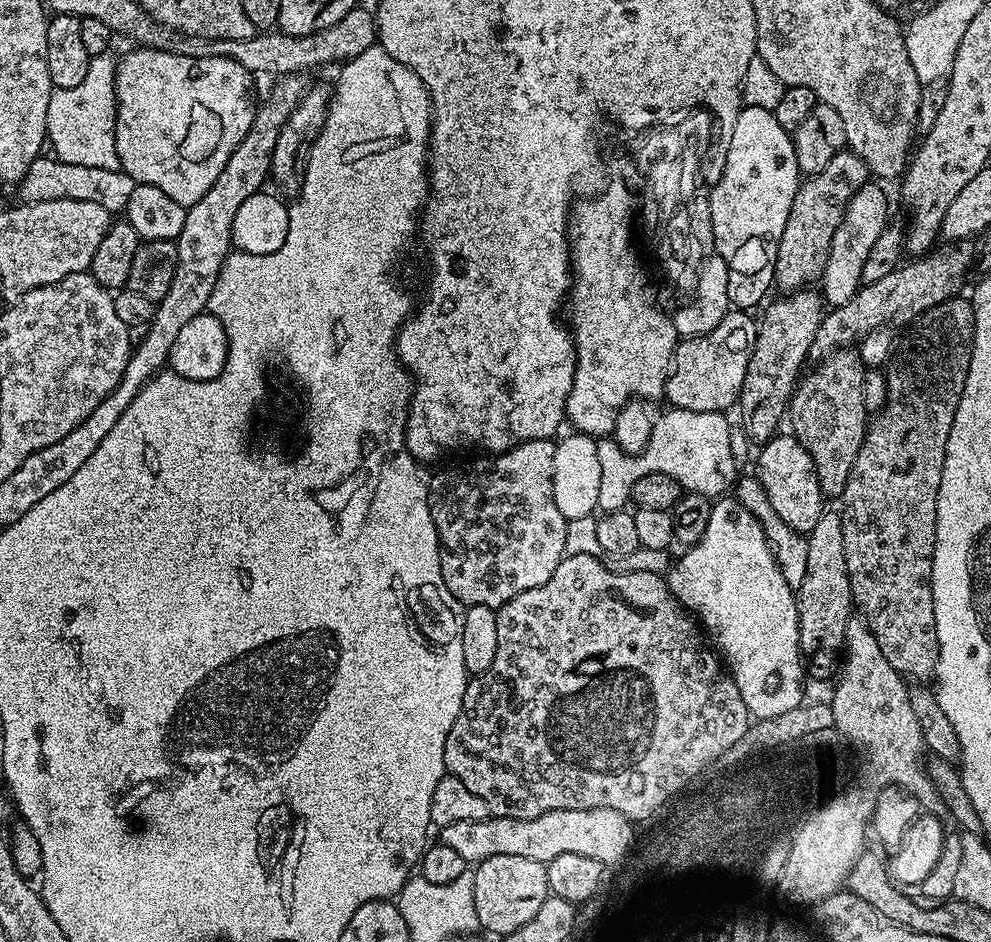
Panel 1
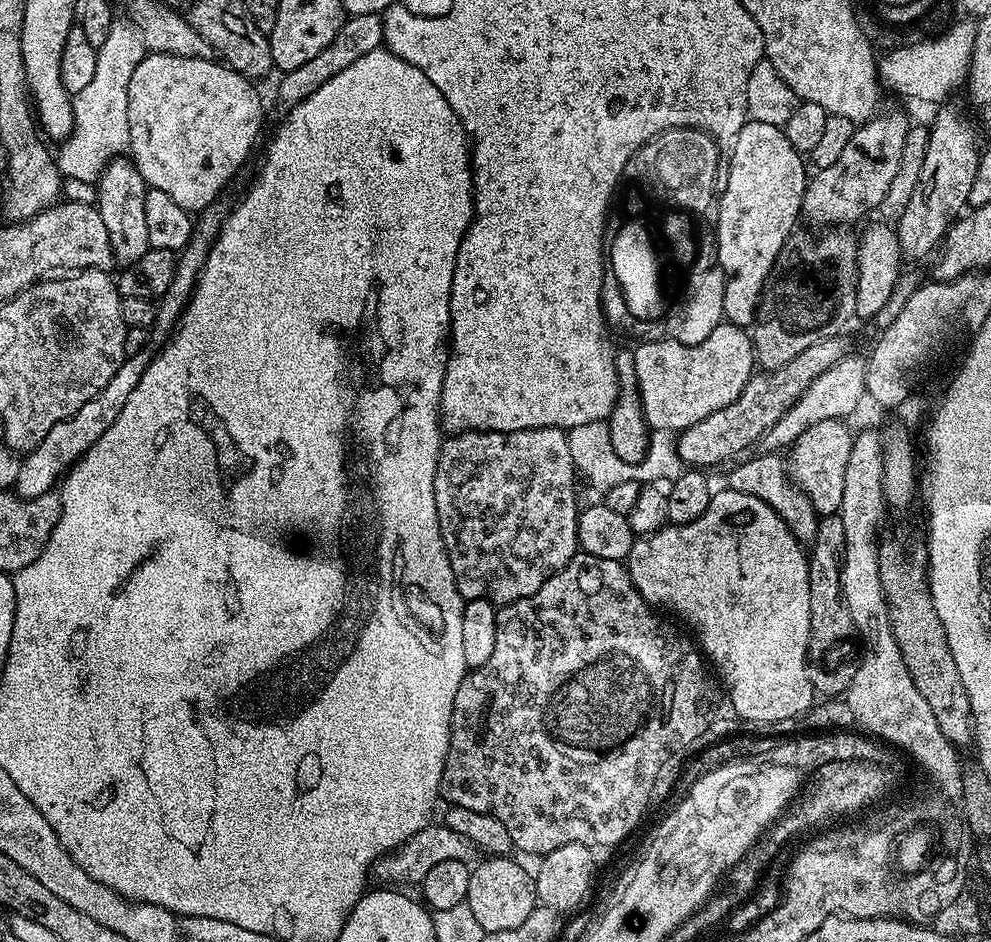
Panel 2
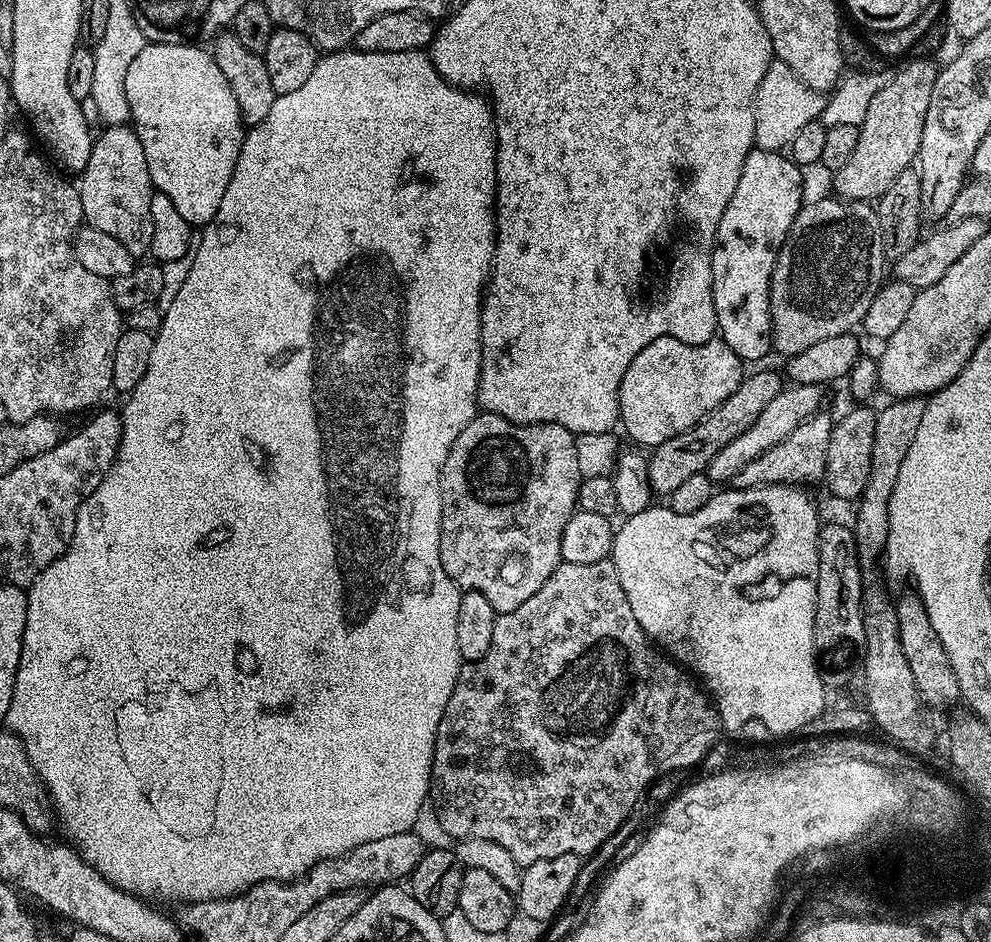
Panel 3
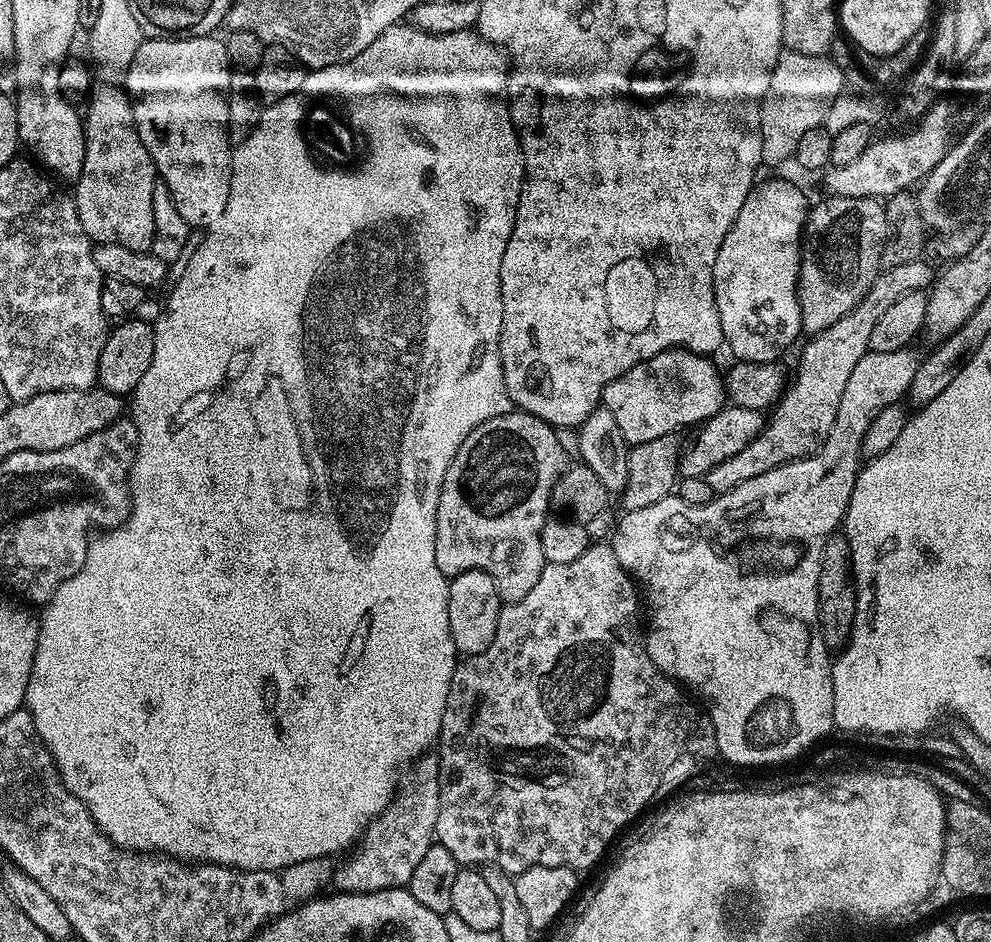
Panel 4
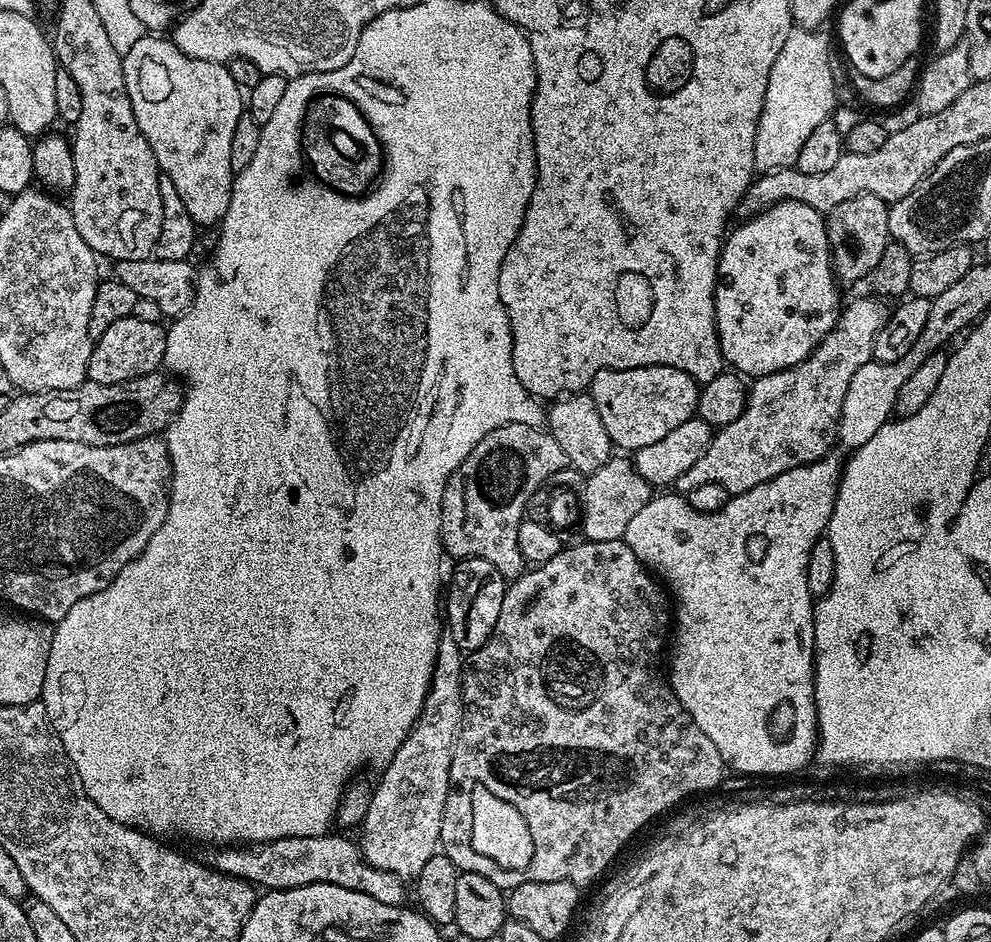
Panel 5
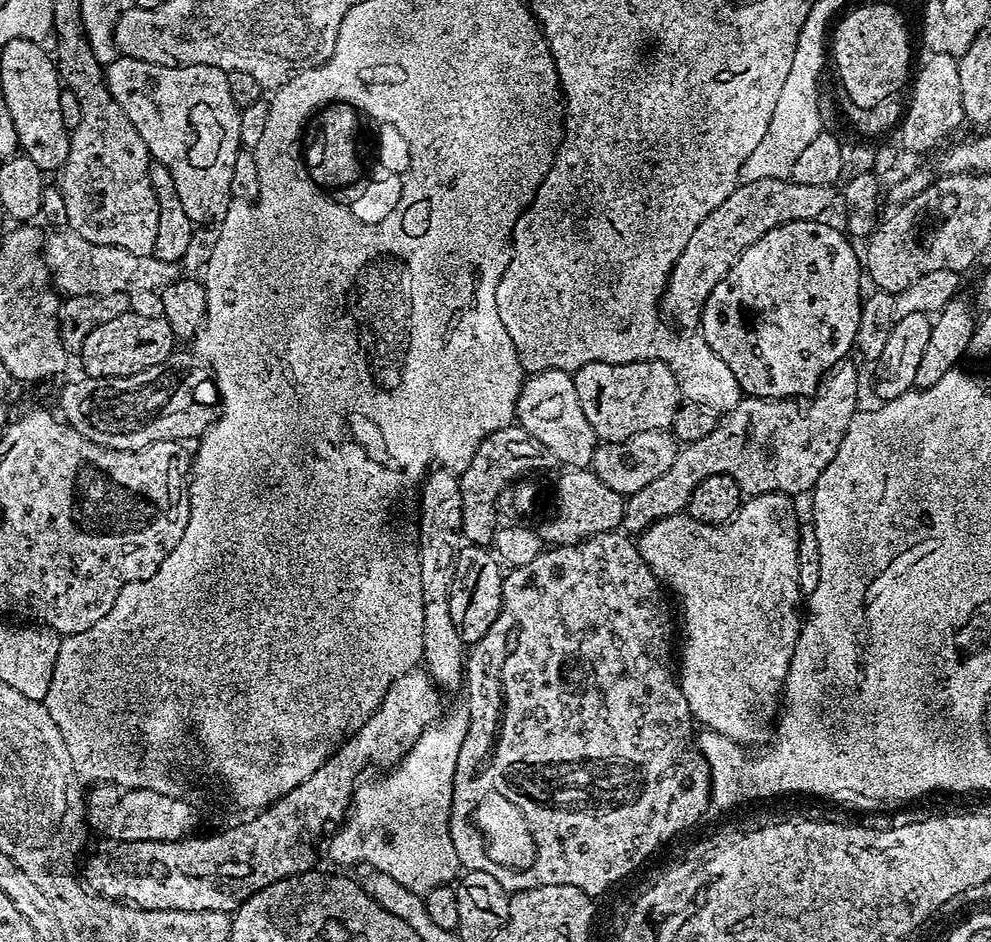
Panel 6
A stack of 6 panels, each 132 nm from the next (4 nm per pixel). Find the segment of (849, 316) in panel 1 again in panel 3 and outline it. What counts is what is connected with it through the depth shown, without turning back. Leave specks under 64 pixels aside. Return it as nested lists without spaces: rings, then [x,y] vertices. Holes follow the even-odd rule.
[[[756,372],[745,375],[744,381],[710,414],[706,414],[690,430],[682,430],[682,434],[674,434],[666,442],[662,442],[657,448],[651,449],[648,456],[648,473],[650,474],[650,486],[657,497],[668,496],[676,492],[687,480],[692,480],[696,475],[703,473],[708,463],[722,450],[722,446],[733,438],[738,438],[742,430],[746,430],[766,410],[766,402],[772,401],[782,391],[780,376],[776,372]]]

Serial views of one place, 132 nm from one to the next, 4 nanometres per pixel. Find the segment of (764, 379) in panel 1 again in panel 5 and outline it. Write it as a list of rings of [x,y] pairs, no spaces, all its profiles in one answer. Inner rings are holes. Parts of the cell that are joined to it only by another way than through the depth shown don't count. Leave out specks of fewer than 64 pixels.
[[[864,192],[861,196],[850,198],[832,212],[827,213],[828,242],[832,250],[832,271],[841,281],[856,280],[859,276],[871,277],[882,250],[890,242],[888,234],[889,205],[882,198]]]

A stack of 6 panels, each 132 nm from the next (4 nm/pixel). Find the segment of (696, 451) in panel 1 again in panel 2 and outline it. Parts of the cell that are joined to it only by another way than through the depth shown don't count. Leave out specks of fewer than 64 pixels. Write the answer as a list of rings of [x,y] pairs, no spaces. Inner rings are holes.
[[[595,420],[594,422],[583,423],[581,426],[571,428],[567,431],[569,440],[570,453],[572,453],[572,460],[577,473],[584,479],[588,480],[589,484],[596,490],[597,493],[603,494],[608,492],[611,487],[618,486],[621,482],[638,481],[641,484],[666,484],[668,480],[676,479],[682,471],[684,465],[677,454],[675,435],[670,431],[658,431],[653,429],[651,431],[649,447],[643,460],[638,464],[628,464],[622,462],[612,450],[609,443],[609,426],[607,421]]]

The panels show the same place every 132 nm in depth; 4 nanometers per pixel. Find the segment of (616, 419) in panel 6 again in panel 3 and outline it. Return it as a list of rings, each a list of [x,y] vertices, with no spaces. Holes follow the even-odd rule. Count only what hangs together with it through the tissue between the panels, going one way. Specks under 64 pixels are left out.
[[[659,336],[654,338],[642,349],[630,362],[626,374],[620,383],[620,419],[619,423],[624,424],[624,432],[633,440],[633,445],[643,446],[651,450],[657,448],[662,442],[674,438],[674,434],[682,434],[682,430],[690,430],[710,410],[722,406],[734,390],[738,390],[740,383],[744,381],[746,375],[745,365],[726,346],[724,341],[713,338],[704,344],[687,344],[673,336]]]

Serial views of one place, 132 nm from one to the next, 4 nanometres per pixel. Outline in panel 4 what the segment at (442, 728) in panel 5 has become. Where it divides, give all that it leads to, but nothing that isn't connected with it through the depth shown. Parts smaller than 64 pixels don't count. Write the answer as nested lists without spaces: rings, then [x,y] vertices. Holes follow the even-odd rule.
[[[425,754],[411,765],[410,771],[412,773],[408,777],[407,775],[403,777],[403,787],[392,797],[392,803],[388,805],[388,809],[368,823],[367,830],[364,831],[351,853],[353,856],[341,868],[339,865],[333,871],[331,887],[336,892],[377,892],[383,888],[405,887],[418,867],[418,862],[422,862],[422,857],[426,855],[426,850],[432,848],[440,805],[440,761],[435,755]]]

